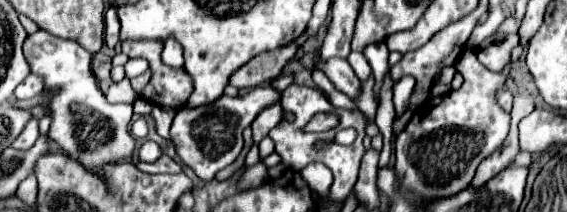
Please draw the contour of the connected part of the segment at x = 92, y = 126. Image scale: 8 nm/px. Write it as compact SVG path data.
M40 29L24 41L24 57L30 63L32 73L46 81L46 87L60 91L54 93L48 103L48 111L52 115L50 137L66 149L72 159L84 163L88 169L100 171L102 165L116 163L136 151L136 143L130 135L132 105L110 105L106 101L90 71L92 55L82 49L80 43L72 39L58 39Z

